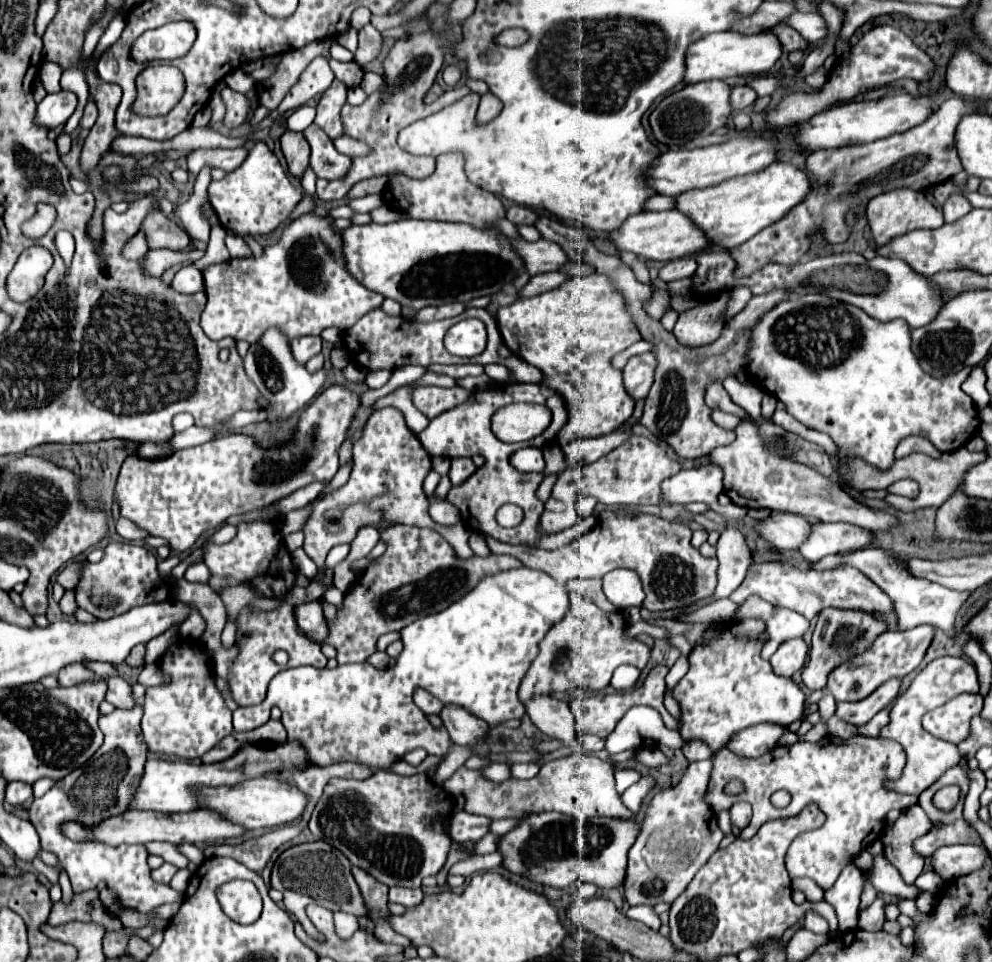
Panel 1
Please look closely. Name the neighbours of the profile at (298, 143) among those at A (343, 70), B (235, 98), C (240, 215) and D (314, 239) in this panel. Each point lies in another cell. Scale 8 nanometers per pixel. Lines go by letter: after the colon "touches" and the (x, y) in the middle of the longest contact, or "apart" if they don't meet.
A: apart
B: apart
C: touches (290, 176)
D: apart

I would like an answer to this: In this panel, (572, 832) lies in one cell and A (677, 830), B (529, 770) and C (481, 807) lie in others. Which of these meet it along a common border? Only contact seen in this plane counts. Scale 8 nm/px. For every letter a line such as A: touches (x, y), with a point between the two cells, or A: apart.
A: touches (627, 854)
B: apart
C: touches (574, 816)

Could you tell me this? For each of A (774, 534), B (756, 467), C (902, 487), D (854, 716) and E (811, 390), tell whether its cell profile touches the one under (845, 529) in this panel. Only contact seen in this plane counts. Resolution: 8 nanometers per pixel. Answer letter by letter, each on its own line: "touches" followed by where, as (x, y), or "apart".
A: touches (807, 536)
B: touches (843, 522)
C: apart
D: apart
E: apart

